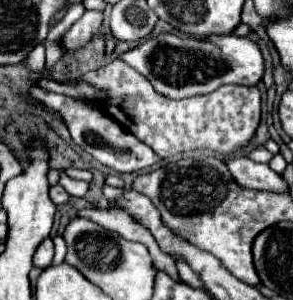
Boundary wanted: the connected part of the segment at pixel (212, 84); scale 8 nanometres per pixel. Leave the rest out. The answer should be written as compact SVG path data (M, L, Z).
M160 33L160 35L150 35L138 47L120 53L118 59L122 59L138 73L142 73L158 93L170 99L206 95L226 83L256 85L264 75L264 59L258 45L238 35L196 39L196 37L180 37L174 33Z

